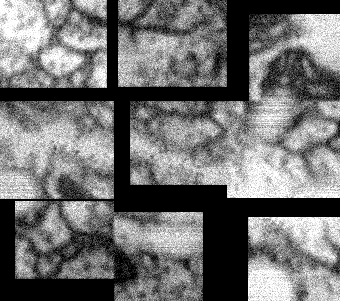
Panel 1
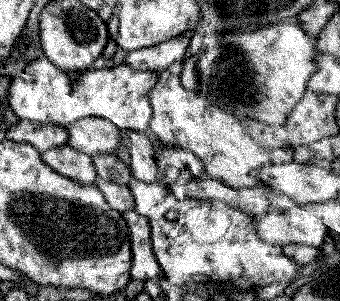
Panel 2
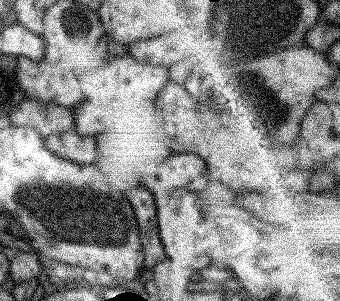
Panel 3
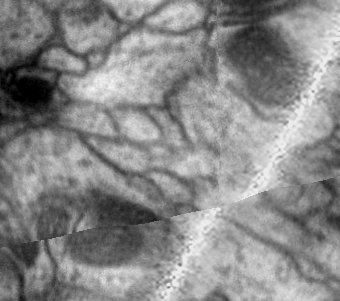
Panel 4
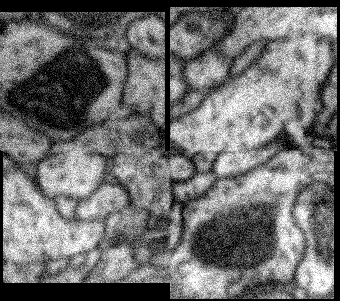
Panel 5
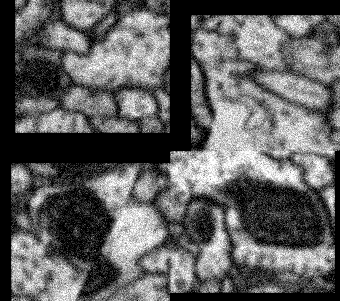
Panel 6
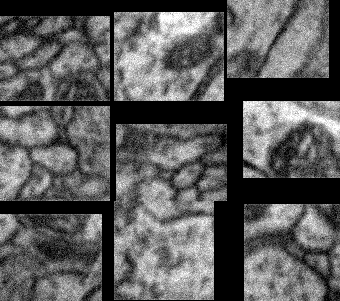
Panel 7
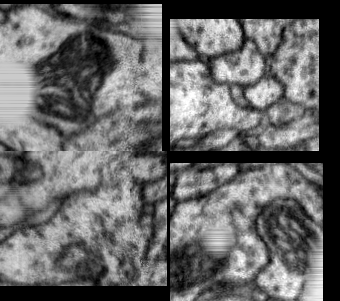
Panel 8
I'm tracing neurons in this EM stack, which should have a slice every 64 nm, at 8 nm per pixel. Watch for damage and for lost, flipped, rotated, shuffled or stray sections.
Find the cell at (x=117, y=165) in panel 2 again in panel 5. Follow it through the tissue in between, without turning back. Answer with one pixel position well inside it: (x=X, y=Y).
(x=204, y=160)

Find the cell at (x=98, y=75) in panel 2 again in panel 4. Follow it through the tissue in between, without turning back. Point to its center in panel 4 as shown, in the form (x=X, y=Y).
(x=142, y=65)

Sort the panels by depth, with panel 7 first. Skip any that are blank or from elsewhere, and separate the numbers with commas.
7, 1, 8, 5, 4, 6, 3, 2

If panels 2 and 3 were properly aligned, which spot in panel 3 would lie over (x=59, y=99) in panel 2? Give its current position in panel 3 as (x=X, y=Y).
(x=60, y=79)

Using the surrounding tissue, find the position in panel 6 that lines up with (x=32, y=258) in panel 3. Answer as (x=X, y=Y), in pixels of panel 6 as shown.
(x=219, y=262)

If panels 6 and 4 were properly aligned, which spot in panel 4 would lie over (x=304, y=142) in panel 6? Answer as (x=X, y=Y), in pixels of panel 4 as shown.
(x=267, y=278)

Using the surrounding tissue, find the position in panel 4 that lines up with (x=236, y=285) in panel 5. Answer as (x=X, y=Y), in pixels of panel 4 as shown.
(x=104, y=281)

